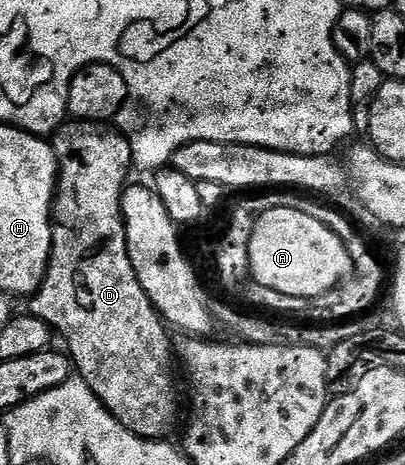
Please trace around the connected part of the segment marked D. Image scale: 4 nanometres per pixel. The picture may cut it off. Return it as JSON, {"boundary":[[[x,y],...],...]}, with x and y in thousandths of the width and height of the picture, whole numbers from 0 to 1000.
{"boundary":[[[190,258],[165,260],[143,273],[128,290],[128,312],[133,333],[143,346],[143,398],[133,413],[133,441],[128,445],[128,525],[123,527],[123,566],[114,578],[114,591],[104,604],[104,615],[91,632],[81,634],[69,649],[72,673],[84,675],[99,688],[109,688],[123,699],[126,712],[143,718],[163,733],[160,751],[168,768],[188,798],[190,811],[205,813],[227,834],[227,843],[249,860],[262,884],[279,895],[289,908],[301,912],[316,929],[326,929],[348,942],[373,946],[400,946],[412,940],[420,914],[430,908],[430,897],[440,890],[440,856],[430,849],[430,787],[435,796],[435,761],[425,751],[425,727],[410,720],[415,712],[412,695],[405,690],[390,665],[373,654],[346,602],[336,602],[336,585],[326,576],[326,559],[316,559],[316,533],[311,531],[311,492],[301,480],[301,413],[316,398],[321,366],[331,357],[326,344],[326,318],[321,303],[301,290],[299,280],[272,267],[249,262],[198,262]]]}

